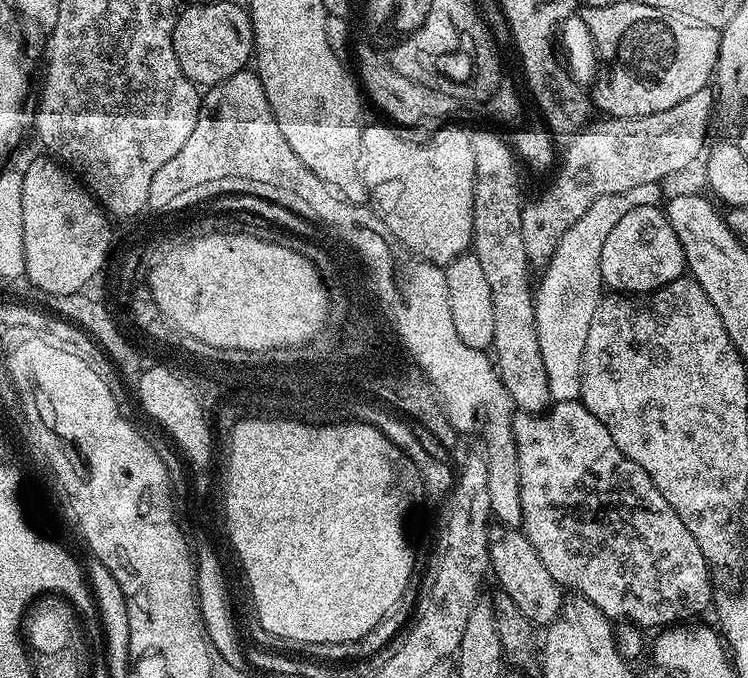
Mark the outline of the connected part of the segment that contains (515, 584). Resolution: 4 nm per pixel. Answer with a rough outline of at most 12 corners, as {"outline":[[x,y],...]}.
{"outline":[[489,527],[488,563],[533,626],[556,619],[562,589],[520,528]]}

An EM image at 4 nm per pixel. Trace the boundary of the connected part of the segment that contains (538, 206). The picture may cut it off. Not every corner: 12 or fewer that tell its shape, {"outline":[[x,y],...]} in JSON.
{"outline":[[711,87],[670,110],[600,118],[522,210],[528,263],[598,202],[705,151]]}

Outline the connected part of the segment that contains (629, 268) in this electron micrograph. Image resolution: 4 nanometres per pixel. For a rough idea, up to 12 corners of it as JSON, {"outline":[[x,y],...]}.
{"outline":[[652,202],[621,211],[600,253],[616,294],[685,275],[682,242]]}

